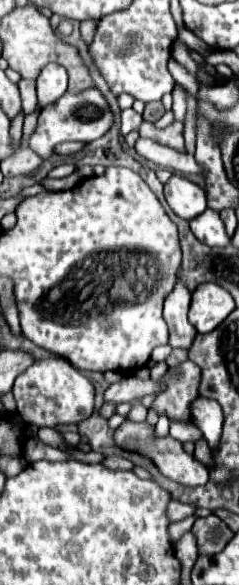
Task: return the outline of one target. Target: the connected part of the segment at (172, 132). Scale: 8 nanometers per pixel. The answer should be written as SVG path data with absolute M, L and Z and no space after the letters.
M172 123L166 129L154 129L154 135L150 135L160 145L172 147L176 151L184 151L184 137L182 137L182 123Z

